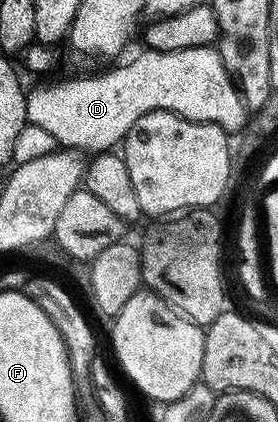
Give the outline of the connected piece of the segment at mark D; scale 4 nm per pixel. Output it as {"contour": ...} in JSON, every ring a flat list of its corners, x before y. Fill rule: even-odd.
{"contour":[[209,45,196,47,195,49,185,49,184,51,164,51,163,53,155,49,142,51,139,57,132,58,127,65,122,65,119,69,110,69,107,73,98,73,95,77,78,77,75,81,58,81,55,85,42,85,39,89,33,90,31,88,26,94,26,120,33,128,35,125,36,128,43,129,48,136,55,137,55,139,62,144,59,146,65,147,67,150,87,151,86,149,91,149,91,154,94,155,103,151,113,150,119,143,125,142,126,132,136,123,136,119,140,119,146,113,151,113,157,109,163,109,169,113,175,113,181,117,186,117,189,121,205,121,208,125,219,125,227,135,241,134,248,124,248,110,242,99,242,94,239,93,239,87,234,77,225,69,217,48]]}

